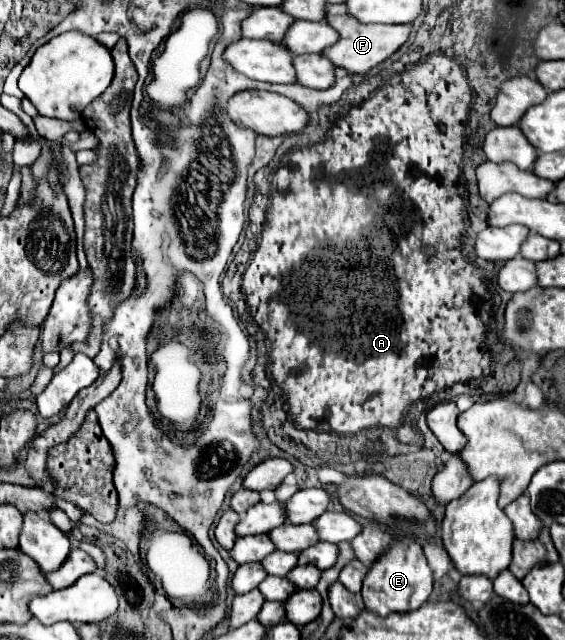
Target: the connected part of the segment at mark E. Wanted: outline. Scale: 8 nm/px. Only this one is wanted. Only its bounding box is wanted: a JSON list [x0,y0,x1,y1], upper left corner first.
[363,537,433,617]

